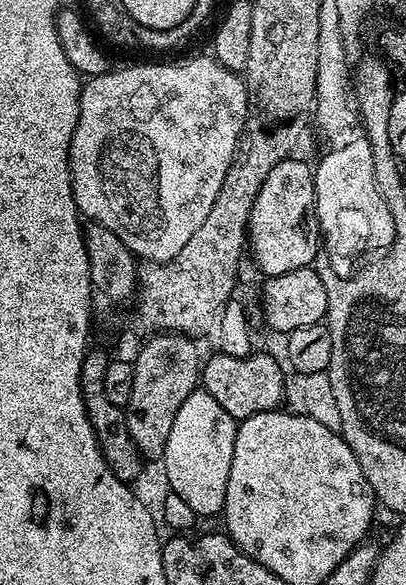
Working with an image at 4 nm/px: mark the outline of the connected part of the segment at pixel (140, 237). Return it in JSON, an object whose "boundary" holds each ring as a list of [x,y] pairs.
{"boundary":[[[212,55],[193,56],[190,60],[173,60],[170,64],[133,64],[130,68],[117,68],[105,72],[102,76],[94,76],[81,89],[81,101],[79,102],[79,118],[75,126],[75,134],[71,138],[71,146],[69,147],[69,169],[71,170],[71,178],[73,179],[73,197],[77,203],[78,213],[84,214],[90,221],[101,224],[107,230],[111,230],[115,234],[119,234],[119,238],[133,251],[134,256],[145,262],[160,262],[175,258],[175,254],[179,254],[179,250],[183,250],[183,246],[187,246],[191,234],[195,234],[195,230],[199,230],[199,226],[203,226],[203,221],[207,219],[207,214],[211,214],[211,206],[215,206],[215,198],[219,198],[219,190],[223,186],[223,178],[227,174],[227,170],[233,161],[233,155],[237,153],[237,143],[241,137],[241,131],[245,125],[245,119],[249,117],[249,91],[245,89],[245,81],[236,72],[232,72],[230,68],[225,68],[219,61],[213,59]]]}

